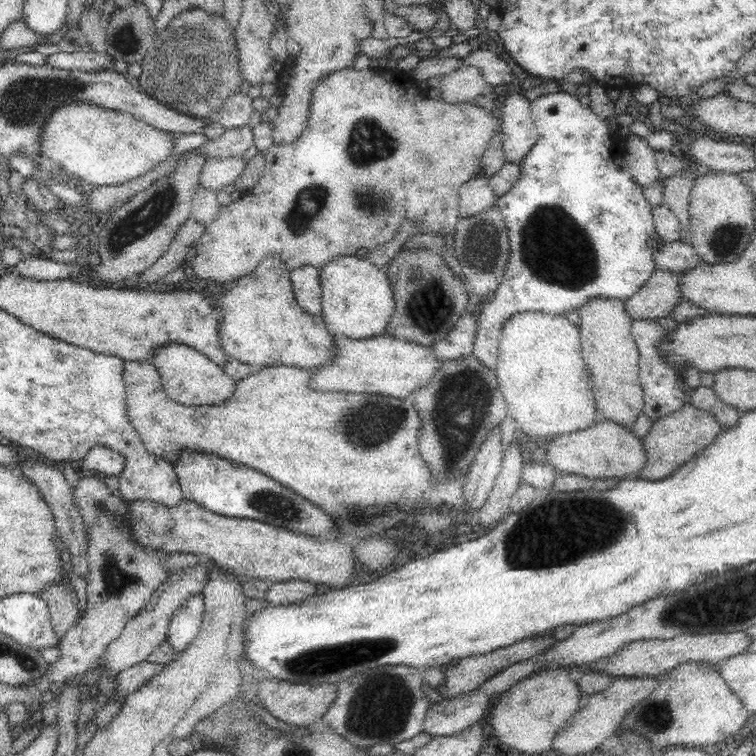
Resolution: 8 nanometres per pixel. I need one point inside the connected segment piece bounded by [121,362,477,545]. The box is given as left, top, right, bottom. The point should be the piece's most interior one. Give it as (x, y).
(356, 457)

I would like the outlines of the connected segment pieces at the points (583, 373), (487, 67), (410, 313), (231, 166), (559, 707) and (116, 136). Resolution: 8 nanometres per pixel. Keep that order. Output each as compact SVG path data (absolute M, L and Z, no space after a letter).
M521 312L504 321L498 350L496 377L507 412L516 422L517 429L527 436L537 436L549 442L564 434L571 434L591 428L601 420L596 410L596 397L592 389L592 379L581 352L581 336L579 326L562 315L543 312Z
M478 50L478 52L470 53L463 60L463 66L471 66L477 68L484 77L484 83L496 87L512 80L510 67L500 58L496 58L492 52L486 50Z
M432 251L399 252L384 268L392 285L395 310L385 335L427 347L448 338L466 312L468 295L459 275L454 274L439 255Z
M242 158L210 160L201 168L199 187L207 188L217 193L224 191L226 186L233 184L233 181L242 174L244 167Z
M546 669L536 675L514 684L491 711L491 724L495 736L518 752L544 752L552 746L558 732L563 732L570 718L576 716L585 696L577 680L568 677L567 669Z
M70 104L50 114L42 130L39 152L54 168L59 167L94 187L118 186L130 182L172 156L174 134L136 120L126 112Z

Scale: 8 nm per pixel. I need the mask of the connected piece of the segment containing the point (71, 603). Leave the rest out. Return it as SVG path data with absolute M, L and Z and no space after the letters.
M64 575L64 582L60 586L50 586L40 597L47 604L49 619L59 644L77 622L77 598L72 585L67 582L67 576Z

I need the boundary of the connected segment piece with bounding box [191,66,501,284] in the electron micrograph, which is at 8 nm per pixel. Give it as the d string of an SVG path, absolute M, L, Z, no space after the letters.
M350 66L328 74L316 84L312 98L310 98L309 117L302 136L298 140L294 140L294 144L286 144L286 146L273 144L264 156L265 168L258 183L246 193L242 193L241 198L236 196L232 203L221 206L216 220L206 226L206 233L195 246L197 253L191 259L192 269L194 269L196 277L206 278L210 282L232 284L255 270L265 257L280 258L291 271L305 264L322 269L327 262L334 260L334 258L377 250L395 238L395 235L399 233L398 228L406 220L413 222L416 235L435 234L442 240L448 236L453 239L456 237L456 224L459 220L459 188L470 180L484 176L482 156L485 156L484 152L490 146L490 140L494 138L494 134L501 130L499 119L483 107L472 105L472 101L468 101L466 104L448 105L442 100L436 100L436 98L420 98L420 90L416 90L416 86L412 86L412 80L408 80L404 74L398 74L398 72L390 74L388 72L388 76L385 76L374 74L371 71L371 68L354 70Z

